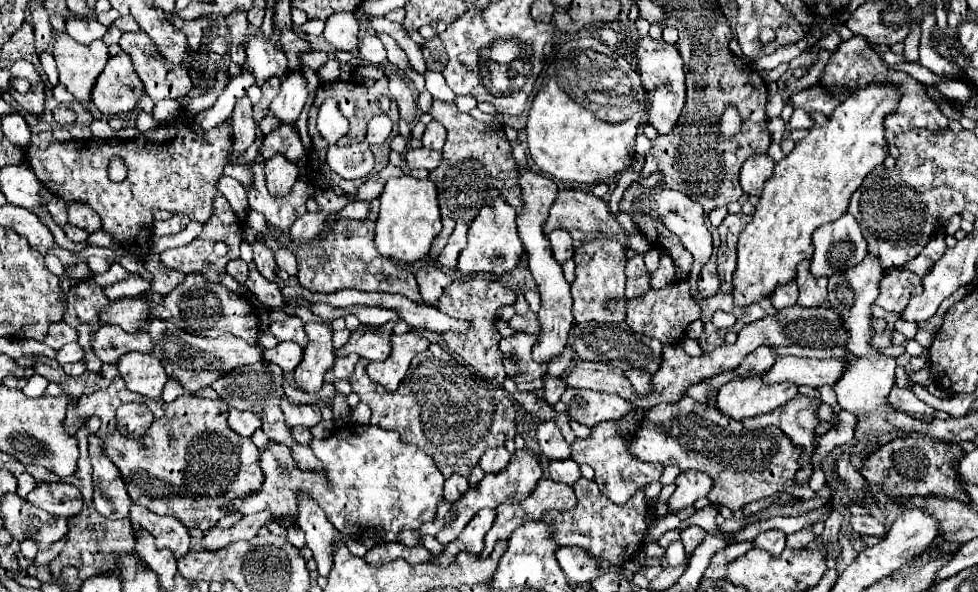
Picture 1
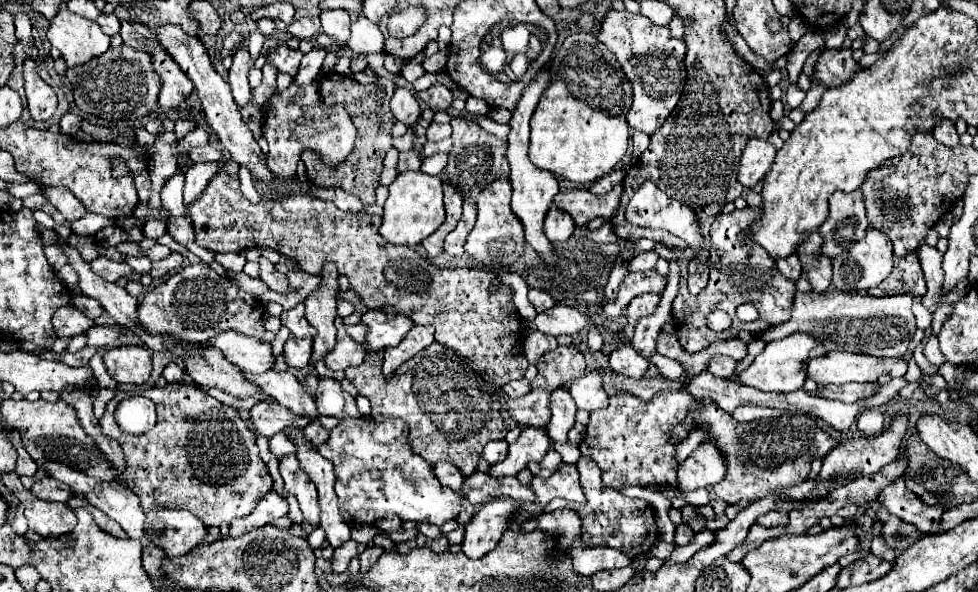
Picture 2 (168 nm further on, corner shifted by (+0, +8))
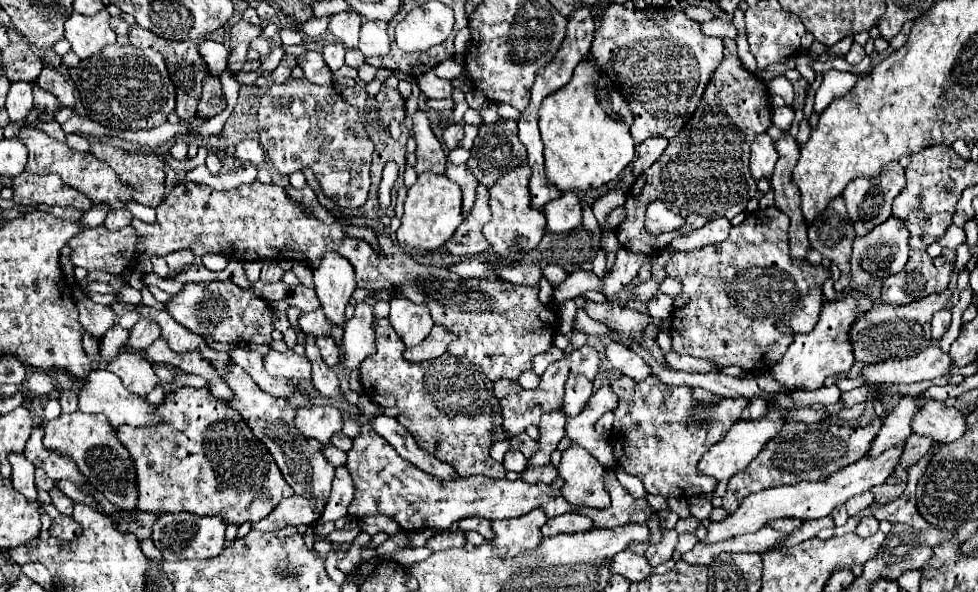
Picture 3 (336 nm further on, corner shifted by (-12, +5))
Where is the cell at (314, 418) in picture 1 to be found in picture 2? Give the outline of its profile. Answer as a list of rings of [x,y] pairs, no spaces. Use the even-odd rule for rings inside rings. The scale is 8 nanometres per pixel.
[[[266,371],[262,375],[244,373],[246,381],[258,385],[266,395],[270,395],[274,401],[290,409],[292,413],[306,415],[306,417],[318,417],[318,409],[314,403],[314,397],[306,391],[306,387],[290,373],[290,371]]]

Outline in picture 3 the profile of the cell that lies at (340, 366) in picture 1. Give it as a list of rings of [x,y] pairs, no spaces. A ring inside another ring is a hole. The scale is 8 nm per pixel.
[[[356,304],[356,312],[352,320],[346,320],[344,324],[344,338],[342,338],[342,366],[346,370],[354,370],[376,352],[376,342],[374,342],[374,316],[372,316],[372,306],[368,304]]]

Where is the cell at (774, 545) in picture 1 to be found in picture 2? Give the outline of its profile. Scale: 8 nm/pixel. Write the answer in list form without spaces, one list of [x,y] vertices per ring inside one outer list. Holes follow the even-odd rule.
[[[768,511],[756,519],[756,523],[764,527],[784,527],[786,521],[788,521],[788,513],[782,513],[782,511]]]

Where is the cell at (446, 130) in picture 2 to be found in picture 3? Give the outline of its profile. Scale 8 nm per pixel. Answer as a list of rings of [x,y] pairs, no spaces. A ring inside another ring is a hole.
[[[450,124],[444,128],[444,144],[448,150],[454,150],[456,144],[462,140],[464,136],[464,130],[462,130],[462,124]]]

